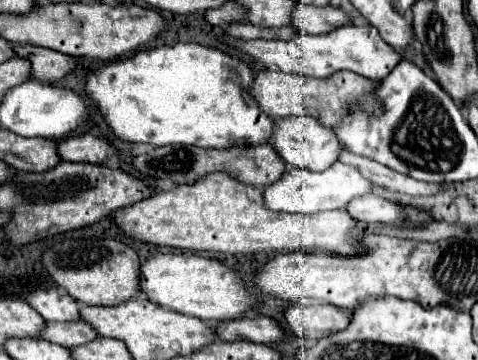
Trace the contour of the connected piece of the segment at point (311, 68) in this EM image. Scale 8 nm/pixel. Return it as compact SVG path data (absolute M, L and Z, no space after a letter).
M372 25L356 27L340 27L332 33L326 35L308 35L308 33L298 33L292 41L236 41L228 39L232 45L236 45L240 51L248 53L256 61L264 63L266 67L276 67L284 73L298 73L298 75L308 75L308 77L330 77L338 71L354 71L362 77L368 77L372 81L382 81L400 61L402 55L394 51L382 37L378 35L378 29Z

